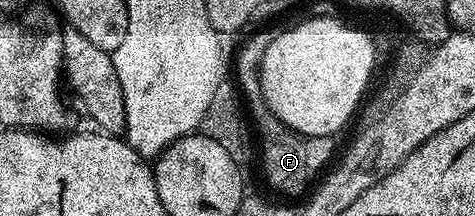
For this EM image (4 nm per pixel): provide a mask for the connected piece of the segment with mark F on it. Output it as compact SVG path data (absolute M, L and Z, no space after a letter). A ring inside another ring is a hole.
M271 30L256 31L241 45L240 52L236 55L236 83L240 86L238 95L246 108L247 118L249 120L252 118L252 123L260 134L258 159L260 157L264 162L264 175L268 178L269 185L284 195L302 194L303 196L309 190L308 182L316 174L319 176L333 162L337 154L335 143L337 140L330 135L297 135L268 108L264 94L260 91L260 66L266 49L270 49L272 36ZM332 154L334 154L333 159Z

